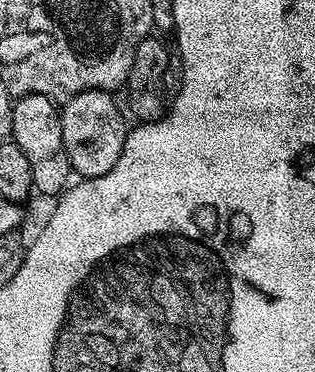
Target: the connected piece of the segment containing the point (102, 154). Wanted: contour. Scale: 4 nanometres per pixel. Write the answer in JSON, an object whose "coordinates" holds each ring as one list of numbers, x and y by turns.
{"coordinates":[[84,91,64,100,60,108,63,145,67,149,69,166,86,180,106,175,123,153,127,126,114,96,108,91]]}

